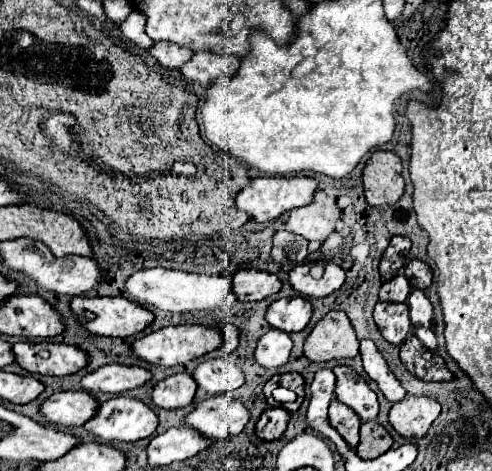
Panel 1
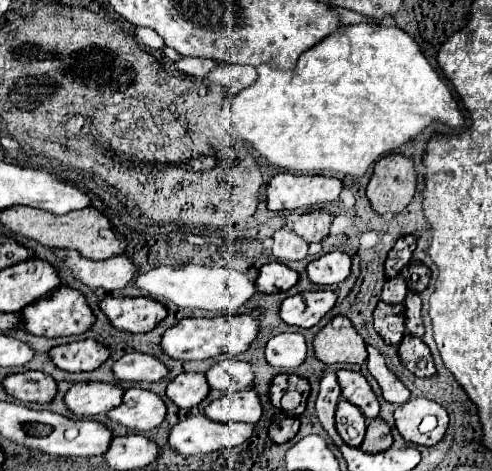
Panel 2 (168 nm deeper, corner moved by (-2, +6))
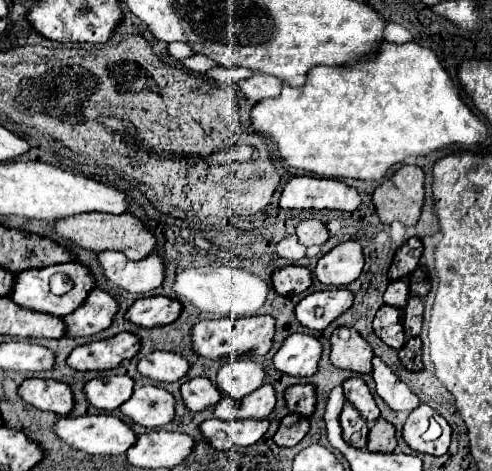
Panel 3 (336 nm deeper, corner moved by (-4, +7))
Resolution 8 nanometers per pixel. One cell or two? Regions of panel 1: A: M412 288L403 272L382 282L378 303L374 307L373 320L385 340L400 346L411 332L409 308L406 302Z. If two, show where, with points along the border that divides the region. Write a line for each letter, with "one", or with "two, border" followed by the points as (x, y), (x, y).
A: two, border (378, 301), (392, 301), (405, 302)

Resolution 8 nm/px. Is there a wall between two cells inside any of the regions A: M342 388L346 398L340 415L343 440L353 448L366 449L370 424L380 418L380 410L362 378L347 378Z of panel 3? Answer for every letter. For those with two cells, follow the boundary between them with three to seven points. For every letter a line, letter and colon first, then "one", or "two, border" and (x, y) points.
A: two, border (346, 401), (358, 412), (369, 424)

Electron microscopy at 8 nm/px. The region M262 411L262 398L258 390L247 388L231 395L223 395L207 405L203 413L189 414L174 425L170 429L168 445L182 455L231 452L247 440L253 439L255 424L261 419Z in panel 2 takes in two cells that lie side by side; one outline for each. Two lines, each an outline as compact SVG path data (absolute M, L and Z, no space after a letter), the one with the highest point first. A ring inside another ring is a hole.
M247 388L215 399L206 406L203 413L216 422L256 424L261 419L262 411L262 398L258 390Z
M204 413L181 420L170 429L168 445L182 455L231 452L254 437L255 424L212 421Z

